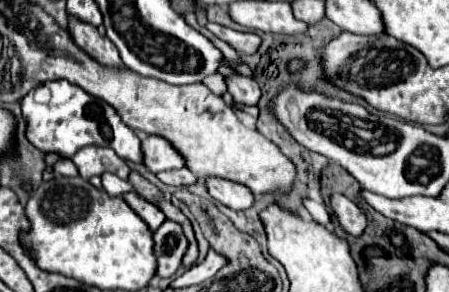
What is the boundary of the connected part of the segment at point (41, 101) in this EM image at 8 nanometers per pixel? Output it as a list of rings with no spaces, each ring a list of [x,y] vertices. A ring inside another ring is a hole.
[[[46,81],[32,89],[22,99],[22,117],[26,121],[26,137],[40,151],[56,151],[64,157],[72,157],[78,149],[86,145],[110,147],[122,159],[142,163],[142,143],[134,137],[134,131],[122,123],[118,113],[106,105],[106,101],[98,101],[72,85],[68,81]]]

